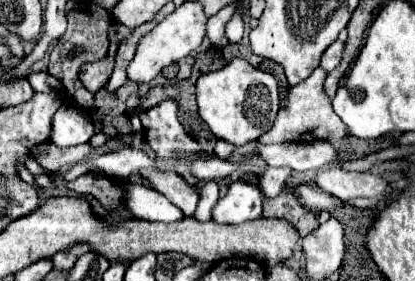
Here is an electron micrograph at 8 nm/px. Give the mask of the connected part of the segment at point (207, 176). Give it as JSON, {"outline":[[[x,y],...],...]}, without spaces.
{"outline":[[[197,160],[191,166],[191,172],[197,180],[225,180],[229,174],[237,170],[237,164],[227,164],[227,162],[205,162]]]}

